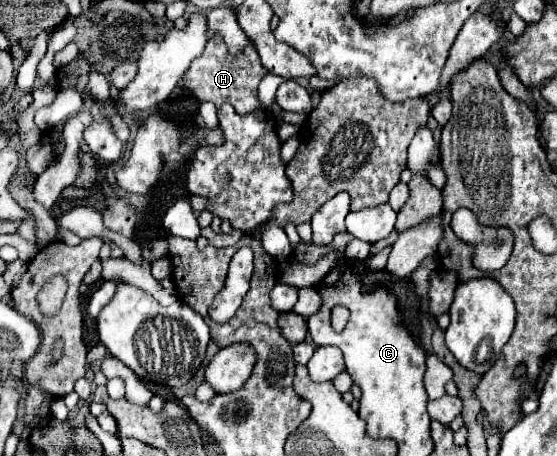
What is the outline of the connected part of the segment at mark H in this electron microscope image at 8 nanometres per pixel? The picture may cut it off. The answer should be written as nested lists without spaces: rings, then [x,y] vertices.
[[[213,36],[205,46],[205,52],[193,60],[181,84],[191,90],[201,102],[213,102],[217,108],[227,102],[237,110],[237,114],[249,114],[257,110],[257,84],[265,74],[267,72],[261,68],[261,60],[253,46],[241,52],[241,56],[229,56],[229,52],[225,52],[225,44],[221,44],[221,38]]]

